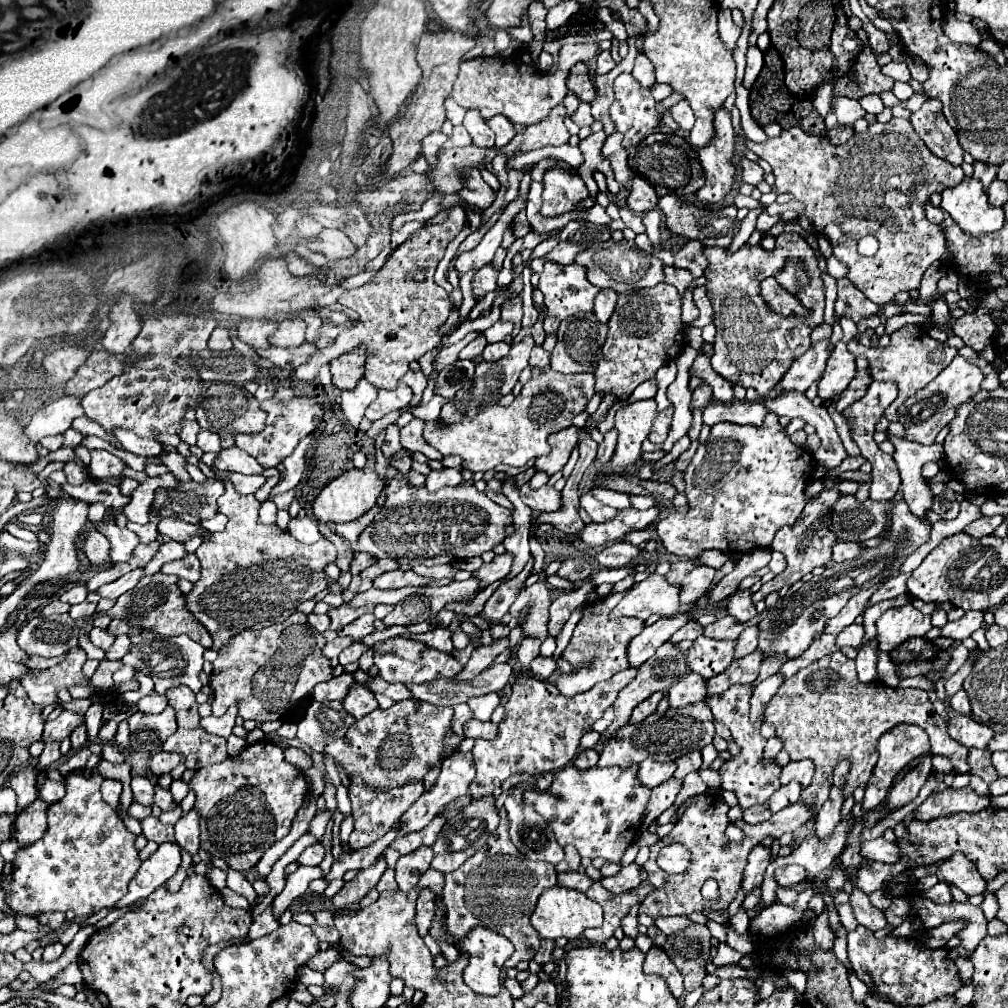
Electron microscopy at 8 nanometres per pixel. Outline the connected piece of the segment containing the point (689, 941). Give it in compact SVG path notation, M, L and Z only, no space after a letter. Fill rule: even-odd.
M690 925L688 929L670 935L664 943L664 951L684 975L686 991L694 991L702 985L706 977L706 961L710 959L710 931L706 925Z

